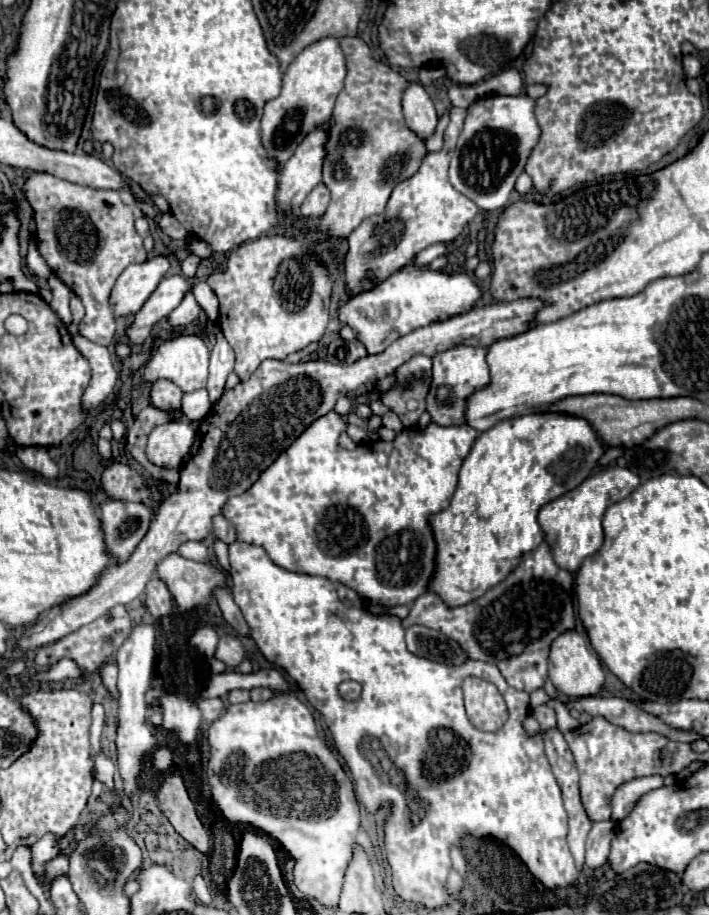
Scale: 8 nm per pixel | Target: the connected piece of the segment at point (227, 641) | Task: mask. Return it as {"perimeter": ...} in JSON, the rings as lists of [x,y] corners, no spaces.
{"perimeter":[[[226,634],[220,638],[218,642],[218,648],[216,648],[216,658],[220,662],[224,662],[226,666],[230,668],[236,668],[242,658],[246,656],[246,650],[242,646],[242,640],[238,636],[232,636],[232,634]]]}

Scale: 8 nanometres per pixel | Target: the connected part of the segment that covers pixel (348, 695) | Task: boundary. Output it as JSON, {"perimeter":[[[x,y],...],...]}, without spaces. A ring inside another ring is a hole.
{"perimeter":[[[342,682],[340,684],[340,696],[344,700],[356,700],[360,696],[360,684],[358,682]]]}

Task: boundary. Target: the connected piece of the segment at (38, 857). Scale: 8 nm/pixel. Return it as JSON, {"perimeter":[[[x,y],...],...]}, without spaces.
{"perimeter":[[[40,838],[32,848],[32,870],[38,880],[38,884],[46,882],[46,864],[58,856],[58,840],[52,842],[52,838]]]}

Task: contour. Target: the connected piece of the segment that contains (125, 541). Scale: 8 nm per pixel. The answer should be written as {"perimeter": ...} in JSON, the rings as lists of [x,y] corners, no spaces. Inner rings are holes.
{"perimeter":[[[106,498],[100,504],[100,520],[104,522],[104,540],[108,542],[108,550],[124,562],[148,532],[152,512],[148,506],[138,502]]]}

